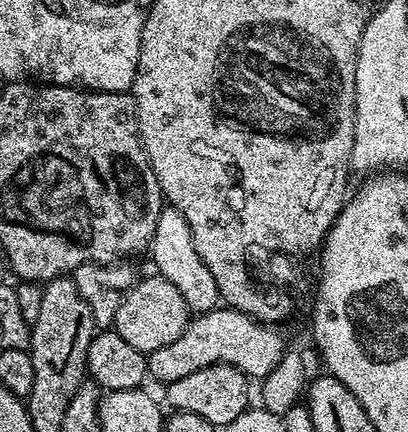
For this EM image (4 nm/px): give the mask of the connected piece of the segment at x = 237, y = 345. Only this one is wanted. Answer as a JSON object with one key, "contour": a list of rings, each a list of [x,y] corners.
{"contour":[[[220,305],[213,311],[196,314],[188,322],[181,337],[177,337],[177,341],[169,341],[169,345],[161,345],[161,349],[150,352],[147,355],[148,376],[152,380],[156,379],[160,385],[166,385],[173,381],[181,381],[181,377],[189,377],[189,373],[197,373],[197,369],[203,369],[214,363],[228,363],[252,380],[262,381],[277,371],[285,350],[285,339],[283,343],[282,337],[275,331],[278,330],[270,323],[260,323],[251,315],[236,311],[233,307]]]}

